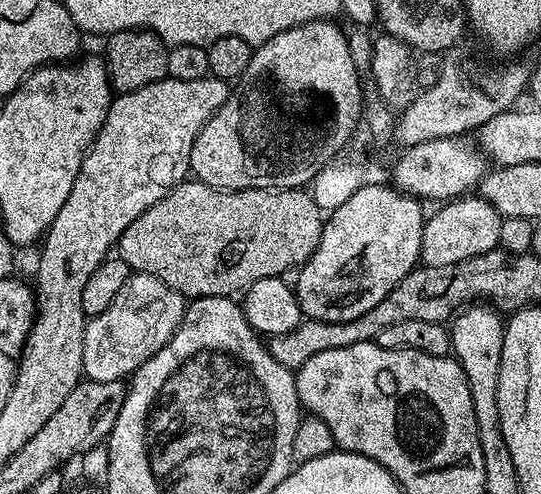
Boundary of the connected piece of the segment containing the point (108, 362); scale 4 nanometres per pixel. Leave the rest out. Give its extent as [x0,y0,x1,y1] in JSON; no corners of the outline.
[81,272,187,381]

